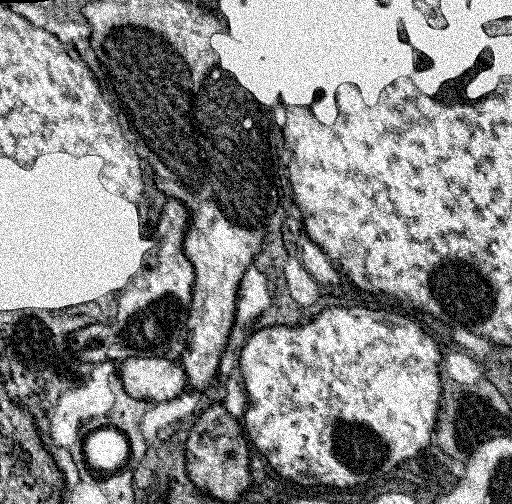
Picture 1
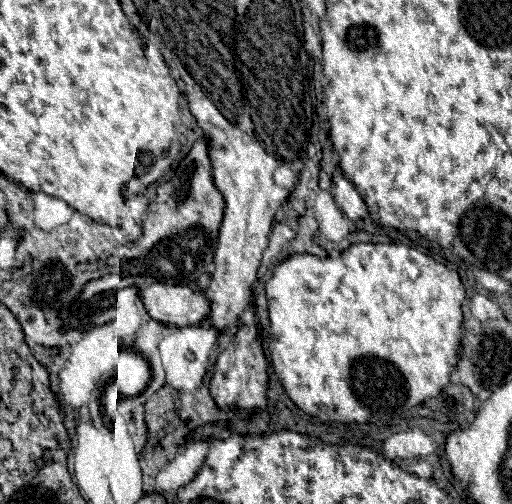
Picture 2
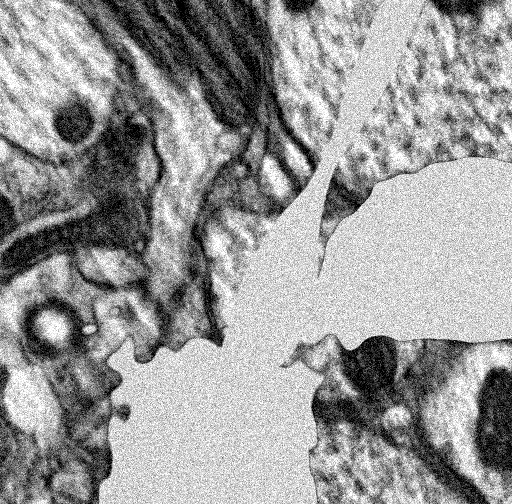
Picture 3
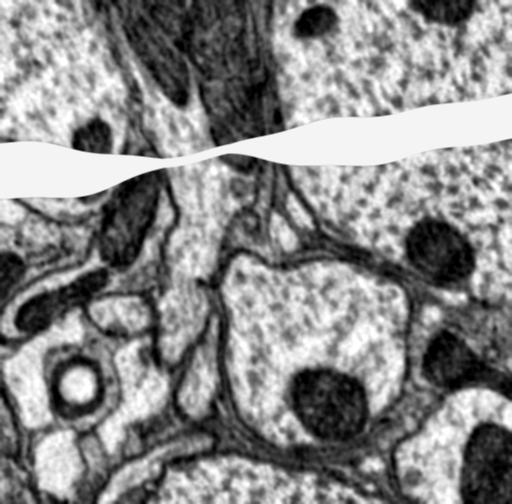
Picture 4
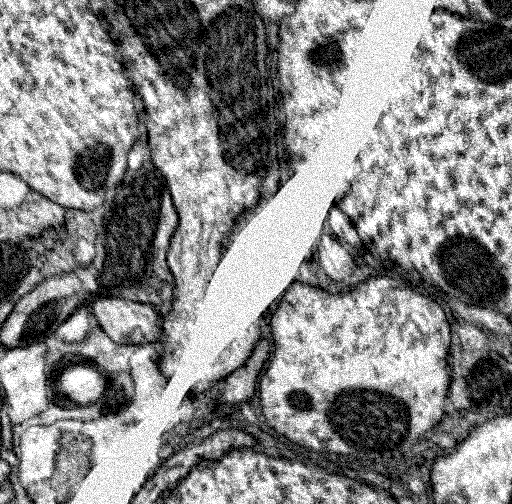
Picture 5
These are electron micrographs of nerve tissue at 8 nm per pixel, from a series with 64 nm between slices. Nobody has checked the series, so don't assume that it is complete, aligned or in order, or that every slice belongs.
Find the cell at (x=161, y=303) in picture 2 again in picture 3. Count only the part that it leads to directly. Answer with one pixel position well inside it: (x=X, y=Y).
(x=114, y=267)

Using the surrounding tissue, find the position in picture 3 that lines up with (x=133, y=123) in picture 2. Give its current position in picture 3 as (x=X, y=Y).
(x=60, y=54)

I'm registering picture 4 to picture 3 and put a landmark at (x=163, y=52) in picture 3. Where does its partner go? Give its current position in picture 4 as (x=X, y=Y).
(x=167, y=86)

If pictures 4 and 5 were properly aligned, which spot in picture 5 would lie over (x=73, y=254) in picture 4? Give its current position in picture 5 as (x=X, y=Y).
(x=80, y=250)

